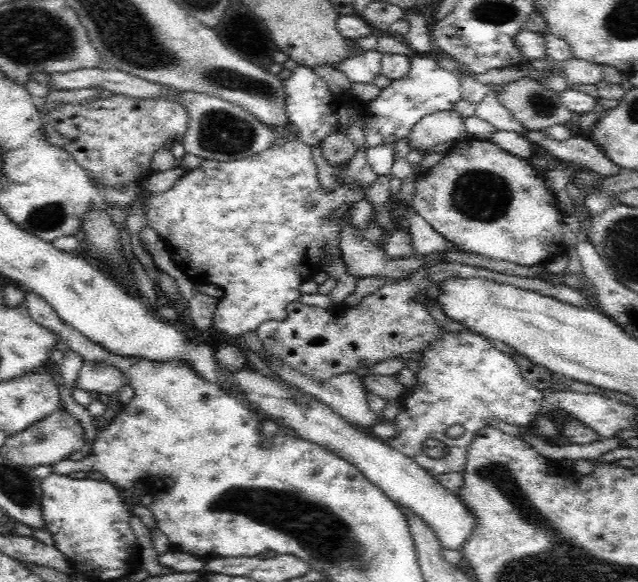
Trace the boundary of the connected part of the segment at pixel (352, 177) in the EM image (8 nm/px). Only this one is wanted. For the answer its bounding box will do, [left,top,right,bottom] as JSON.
[333,148,378,190]

